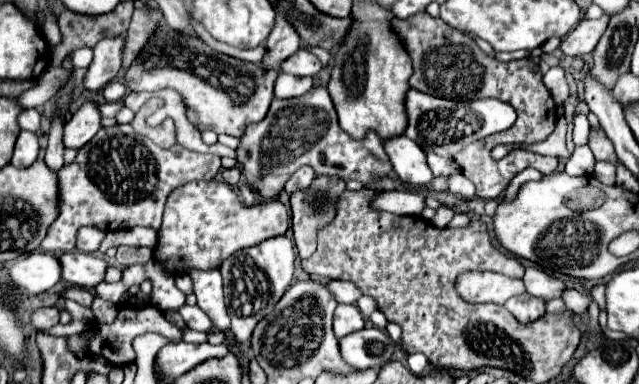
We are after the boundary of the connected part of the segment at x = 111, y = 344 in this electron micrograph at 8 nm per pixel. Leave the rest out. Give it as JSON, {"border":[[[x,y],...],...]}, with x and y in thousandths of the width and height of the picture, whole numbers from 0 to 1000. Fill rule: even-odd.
{"border":[[[188,786],[188,802],[185,802],[185,823],[178,839],[166,844],[166,839],[150,839],[144,849],[144,875],[141,880],[131,880],[128,870],[116,870],[116,875],[103,875],[106,885],[106,911],[113,911],[116,922],[122,917],[135,917],[138,927],[150,927],[150,932],[163,932],[166,943],[178,948],[178,953],[200,953],[200,948],[210,948],[213,943],[213,917],[207,906],[207,885],[213,875],[222,875],[222,870],[232,870],[232,865],[241,865],[241,870],[250,870],[257,880],[263,880],[266,891],[285,891],[285,859],[279,849],[272,849],[266,833],[260,833],[257,813],[247,807],[244,797],[238,792],[203,792],[203,786]]]}

